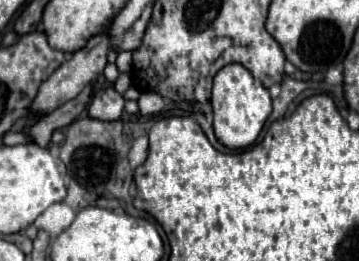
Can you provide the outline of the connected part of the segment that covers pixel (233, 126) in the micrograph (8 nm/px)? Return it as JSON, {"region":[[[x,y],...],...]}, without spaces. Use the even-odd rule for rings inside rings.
{"region":[[[228,64],[218,72],[218,76],[214,76],[212,108],[214,108],[216,138],[224,146],[236,150],[254,144],[254,140],[264,128],[266,118],[272,112],[272,100],[268,90],[262,84],[258,84],[242,64]]]}

